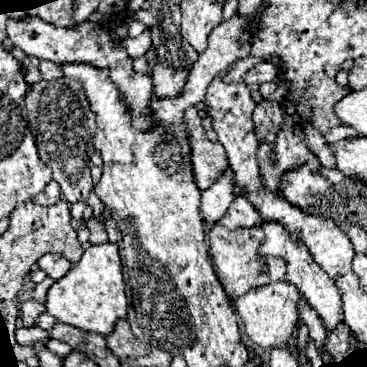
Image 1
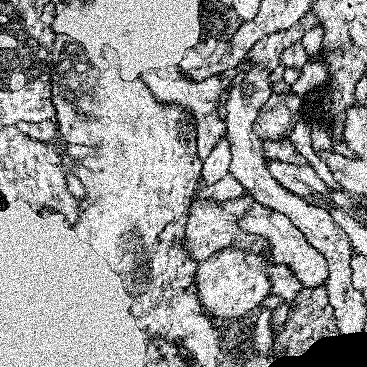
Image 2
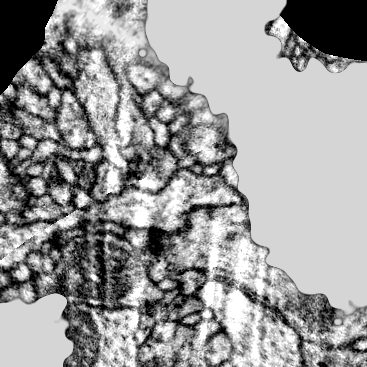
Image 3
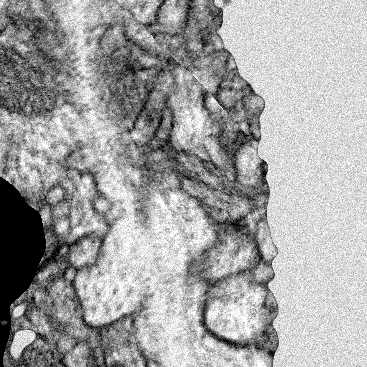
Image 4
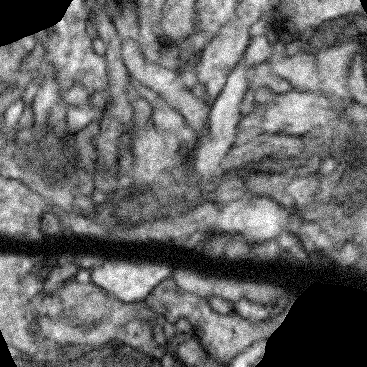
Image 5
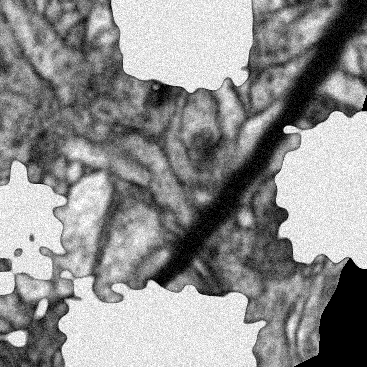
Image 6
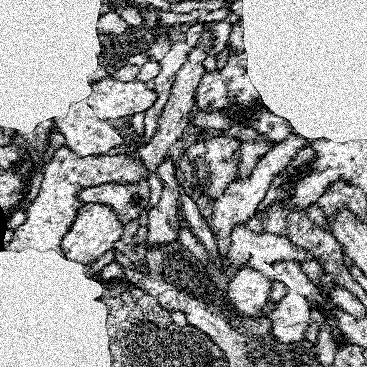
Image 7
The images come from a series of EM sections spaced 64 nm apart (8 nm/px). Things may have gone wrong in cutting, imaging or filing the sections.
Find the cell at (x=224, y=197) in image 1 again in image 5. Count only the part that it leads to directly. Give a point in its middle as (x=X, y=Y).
(x=222, y=122)

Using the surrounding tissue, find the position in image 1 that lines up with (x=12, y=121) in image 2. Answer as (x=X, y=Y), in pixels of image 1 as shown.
(x=22, y=196)

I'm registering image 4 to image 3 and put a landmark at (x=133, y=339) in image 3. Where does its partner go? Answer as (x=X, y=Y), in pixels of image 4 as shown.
(x=65, y=152)

